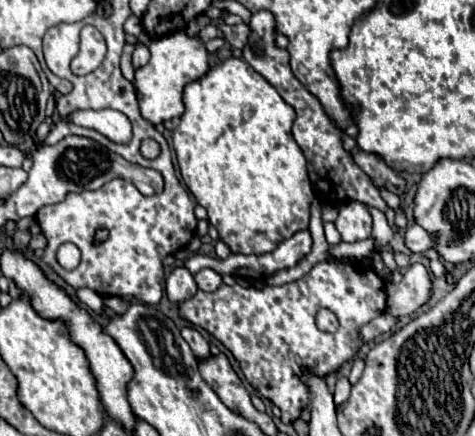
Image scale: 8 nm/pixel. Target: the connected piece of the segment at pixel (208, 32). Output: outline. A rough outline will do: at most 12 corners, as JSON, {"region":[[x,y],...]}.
{"region":[[209,24],[200,30],[196,38],[206,43],[212,38],[223,38],[223,33]]}

